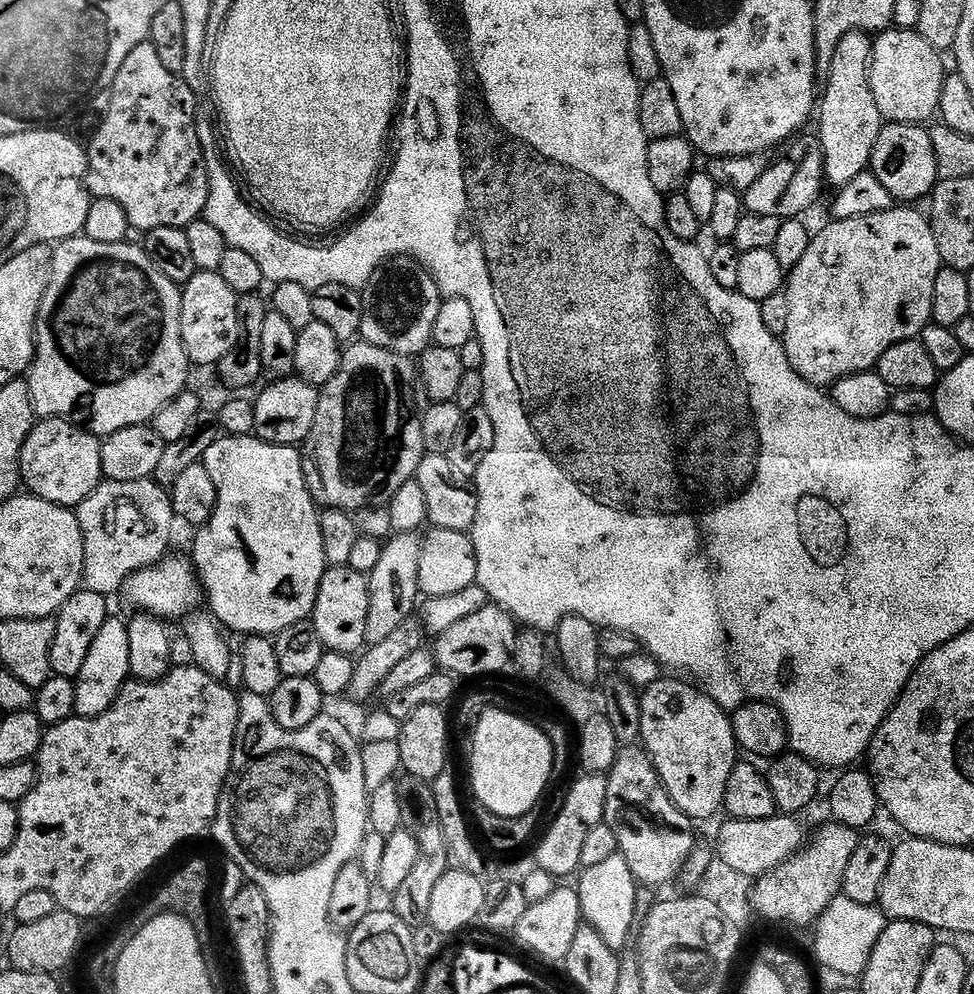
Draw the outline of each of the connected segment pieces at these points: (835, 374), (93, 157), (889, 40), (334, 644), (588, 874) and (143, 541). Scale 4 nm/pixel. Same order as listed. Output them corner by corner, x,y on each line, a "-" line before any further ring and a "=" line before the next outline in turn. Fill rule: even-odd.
893,206
885,212
875,212
862,218
833,219
829,228
824,228
821,232
817,231
813,235
810,242
810,250
806,250
806,254
802,257
802,262
798,262
798,266
794,266
787,273
786,295
790,306
790,315
786,317
786,330
782,337
782,343
790,366
806,383
817,386
831,386
842,378
853,376
855,372
871,372
882,358
882,354
886,354
886,350
890,350
890,346
894,346
903,340
917,339
924,329
933,323
934,282
940,273
942,261
929,217
925,213
923,216
922,213
915,212
912,208
915,207
=
151,42
137,44
136,48
126,58
126,62
122,62
122,70
118,70
118,74
111,77
112,97
108,100
108,113
105,114
104,121
100,124
100,129
93,134
92,141
87,141
86,144
88,154
88,179
86,187
89,193
97,200
118,202
118,206
122,206
122,210
126,212
129,225
133,229
141,228
141,233
144,234
162,226
185,229
188,227
188,224
194,223
204,215
209,178
207,164
204,161
205,145
203,143
200,144
200,132
196,129
196,96
192,93
191,86
183,84
180,79
181,77
177,73
166,70
166,66
162,63
162,58
158,58
158,54
=
885,30
875,37
872,45
872,73
870,74
870,86
874,94
874,102
878,102
878,110
885,121
893,124
918,124
923,125
924,120
935,117
940,111
940,99
942,98
942,86
946,69
942,61
941,53
930,46
920,37
919,31
896,32
897,30
=
347,566
329,567
325,571
318,586
318,598
310,617
310,624
327,651
356,654
365,647
371,604
368,582
369,577
365,573
=
615,854
598,866
583,869
578,891
580,893
580,915
583,923
593,928
610,950
623,953
628,939
633,939
635,920
635,894
638,889
634,874
624,857
=
128,501
108,512
101,529
92,528
90,523
80,523
84,538
84,583
85,589
94,593
105,593
106,586
117,588
128,577
143,568
153,566
171,551
168,542
162,542
162,530
156,522
148,520
142,509

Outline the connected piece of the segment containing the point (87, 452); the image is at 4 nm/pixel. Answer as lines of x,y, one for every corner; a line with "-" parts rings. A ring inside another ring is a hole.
44,418
33,427
20,455
20,479
29,493
46,502
75,509
101,484
101,437
68,418

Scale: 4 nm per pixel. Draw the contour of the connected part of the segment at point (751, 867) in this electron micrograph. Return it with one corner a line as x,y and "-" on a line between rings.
777,814
761,820
725,819
720,828
719,860
730,869
751,878
773,872
779,864
785,864
805,847
804,828
796,820
799,819
792,814

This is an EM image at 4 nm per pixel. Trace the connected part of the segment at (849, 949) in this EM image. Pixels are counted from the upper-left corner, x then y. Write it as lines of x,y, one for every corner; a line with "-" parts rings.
842,894
835,896
814,925
817,962
836,972
840,978
844,978
847,972
855,972
858,978
863,977
870,954
874,954
874,946
878,946
878,938
882,938
885,923
886,917
879,907
850,902
850,898

